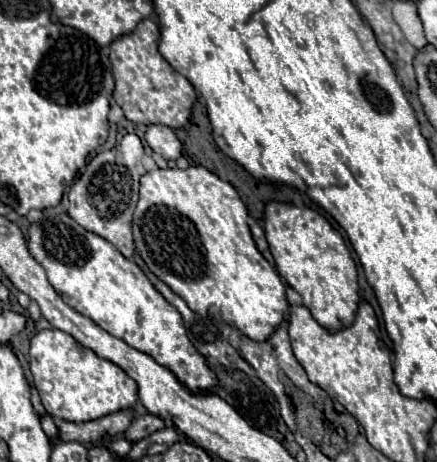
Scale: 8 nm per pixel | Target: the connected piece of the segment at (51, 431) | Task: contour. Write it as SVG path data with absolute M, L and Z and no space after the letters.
M44 415L44 417L40 417L40 423L42 423L42 429L44 429L44 433L46 433L50 439L58 439L58 437L60 437L60 429L56 427L56 423L54 423L54 419L52 419L50 415Z

